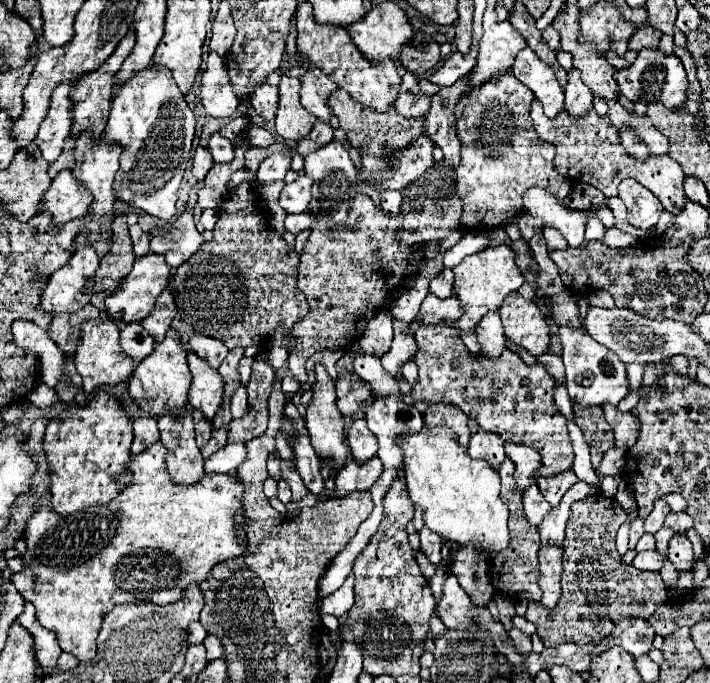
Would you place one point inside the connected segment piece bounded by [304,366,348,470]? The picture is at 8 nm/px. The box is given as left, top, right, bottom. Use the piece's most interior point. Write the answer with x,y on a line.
325,424

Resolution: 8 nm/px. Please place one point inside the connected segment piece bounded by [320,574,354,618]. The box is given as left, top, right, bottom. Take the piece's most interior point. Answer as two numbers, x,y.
339,603

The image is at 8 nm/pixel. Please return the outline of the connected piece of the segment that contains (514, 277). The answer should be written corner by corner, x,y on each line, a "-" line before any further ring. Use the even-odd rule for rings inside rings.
506,244
488,246
480,254
472,254
468,258
464,258
454,268
454,296
460,300
460,306
464,310
462,318
456,322
458,328
460,330
474,330
484,314
498,310
502,300
510,292
518,290
522,284
524,284
524,276
514,262
512,248

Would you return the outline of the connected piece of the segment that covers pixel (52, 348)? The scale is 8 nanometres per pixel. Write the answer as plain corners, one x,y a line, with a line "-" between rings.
16,320
11,326
14,334
14,342
18,346
24,346
26,350
32,350
40,356
40,376
42,382
54,388
60,382
64,364
68,356
60,350
60,346
48,336
46,330
38,328
30,320

